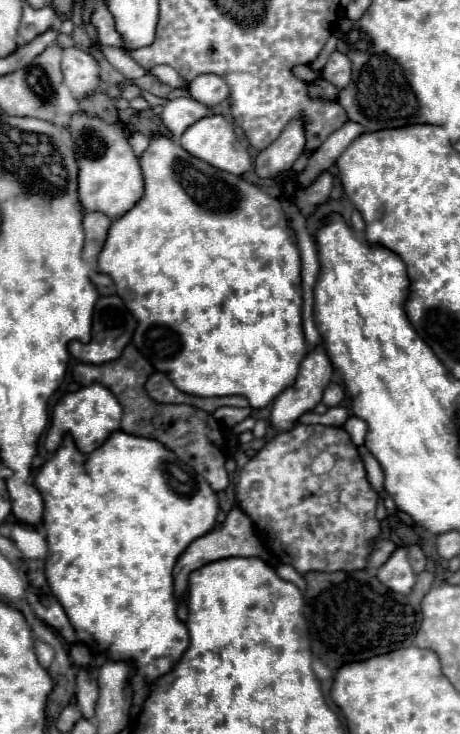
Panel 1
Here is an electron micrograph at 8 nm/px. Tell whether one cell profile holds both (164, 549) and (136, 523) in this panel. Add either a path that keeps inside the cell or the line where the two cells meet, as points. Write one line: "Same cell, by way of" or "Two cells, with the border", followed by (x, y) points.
Same cell, by way of (164, 541), (147, 521)

